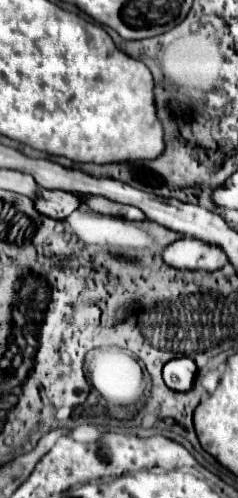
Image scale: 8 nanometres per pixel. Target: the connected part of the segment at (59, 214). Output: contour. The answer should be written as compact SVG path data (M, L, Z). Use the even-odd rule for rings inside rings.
M40 187L40 191L36 191L32 201L36 203L36 211L40 211L42 215L48 215L52 219L66 219L80 205L80 199L74 193L48 191L42 187Z

